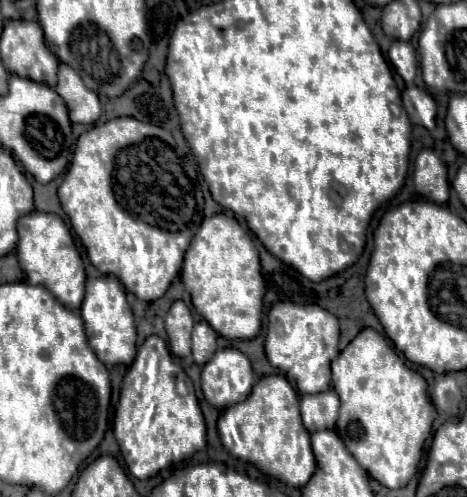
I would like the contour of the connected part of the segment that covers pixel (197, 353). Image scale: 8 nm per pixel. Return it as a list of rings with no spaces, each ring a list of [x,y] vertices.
[[[202,320],[194,326],[192,356],[198,366],[204,366],[212,358],[212,354],[216,352],[216,338],[218,338],[218,334],[210,328],[210,324],[206,320]]]

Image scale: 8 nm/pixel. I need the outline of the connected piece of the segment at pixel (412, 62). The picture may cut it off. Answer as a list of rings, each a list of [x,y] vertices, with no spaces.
[[[394,40],[388,52],[390,62],[394,64],[396,72],[404,78],[404,82],[412,82],[418,70],[418,60],[416,60],[416,50],[410,42],[402,42],[402,40]]]

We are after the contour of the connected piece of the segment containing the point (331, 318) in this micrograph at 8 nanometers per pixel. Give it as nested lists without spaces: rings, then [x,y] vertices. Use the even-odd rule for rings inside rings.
[[[274,302],[268,312],[268,334],[264,342],[270,364],[296,384],[300,394],[326,392],[330,388],[330,362],[338,356],[338,318],[318,304]]]

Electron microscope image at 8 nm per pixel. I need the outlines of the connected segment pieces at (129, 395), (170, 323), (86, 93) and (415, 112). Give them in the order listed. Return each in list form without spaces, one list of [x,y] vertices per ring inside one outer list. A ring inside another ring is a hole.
[[[148,336],[144,344],[138,348],[138,354],[126,372],[120,388],[120,402],[116,406],[114,414],[114,436],[120,444],[124,462],[132,476],[144,480],[156,476],[160,470],[168,468],[172,462],[178,462],[186,456],[192,456],[194,452],[202,450],[206,446],[206,424],[192,380],[186,376],[182,366],[170,353],[166,342],[160,336]]]
[[[176,300],[166,314],[166,332],[170,340],[170,350],[178,358],[190,356],[190,332],[194,326],[194,318],[188,306],[182,300]]]
[[[60,64],[56,92],[64,98],[72,122],[92,124],[100,118],[102,106],[98,94],[86,88],[80,76],[68,64]]]
[[[418,86],[405,88],[402,92],[402,104],[413,124],[421,125],[428,130],[434,128],[436,104],[426,90]]]

